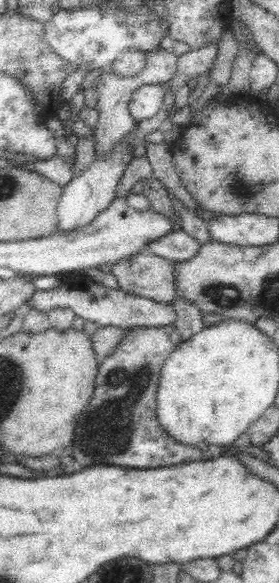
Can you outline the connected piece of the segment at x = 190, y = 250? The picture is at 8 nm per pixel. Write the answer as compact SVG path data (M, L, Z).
M174 230L148 243L144 247L144 251L176 263L184 262L195 257L200 247L196 243L196 239L190 237L188 233Z

